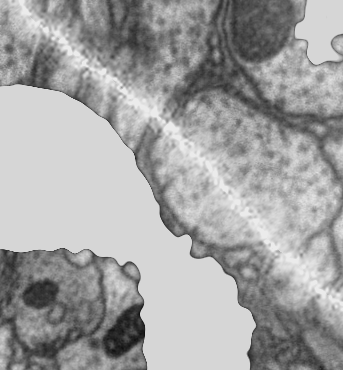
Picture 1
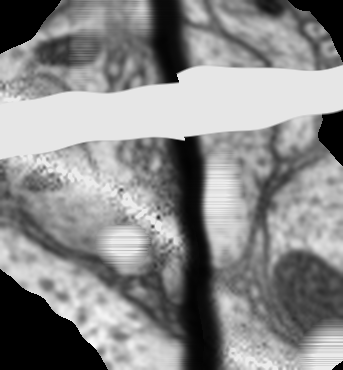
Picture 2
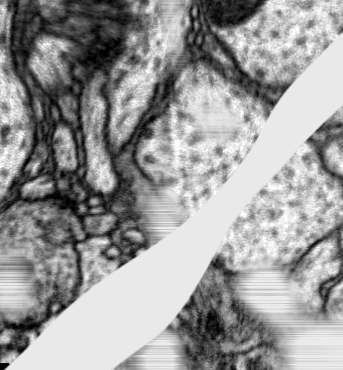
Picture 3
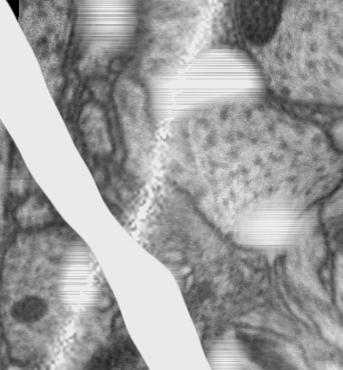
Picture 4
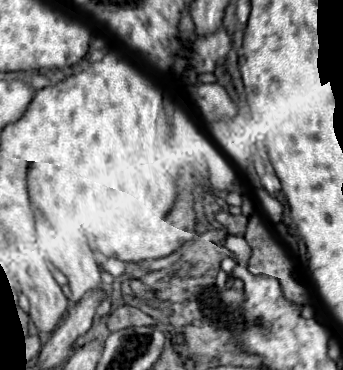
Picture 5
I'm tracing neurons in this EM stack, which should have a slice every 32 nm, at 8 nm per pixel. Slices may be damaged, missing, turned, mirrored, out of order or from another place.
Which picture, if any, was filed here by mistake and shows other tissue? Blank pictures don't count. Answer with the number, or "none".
none

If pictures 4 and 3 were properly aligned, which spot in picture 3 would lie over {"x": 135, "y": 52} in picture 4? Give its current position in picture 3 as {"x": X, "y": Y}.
{"x": 104, "y": 60}

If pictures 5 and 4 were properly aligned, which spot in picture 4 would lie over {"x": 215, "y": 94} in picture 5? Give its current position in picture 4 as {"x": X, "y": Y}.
{"x": 95, "y": 48}

